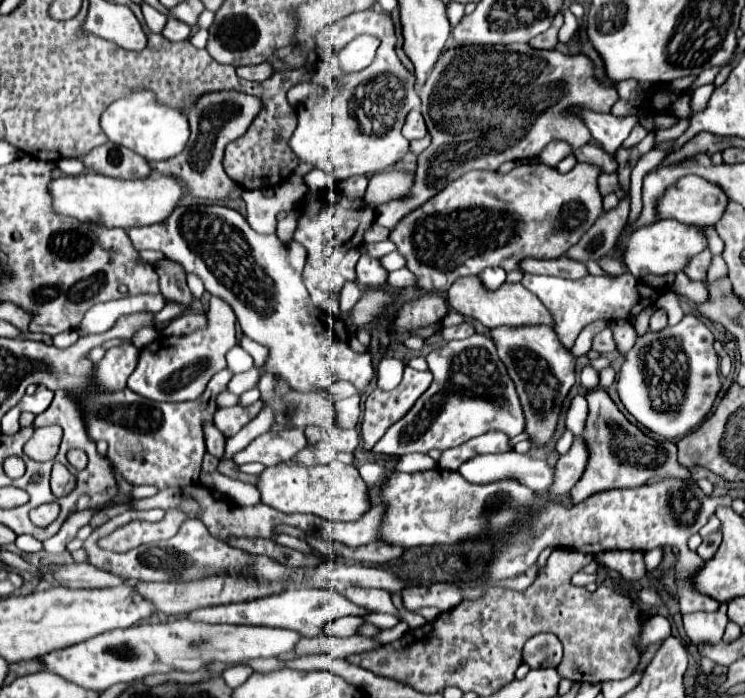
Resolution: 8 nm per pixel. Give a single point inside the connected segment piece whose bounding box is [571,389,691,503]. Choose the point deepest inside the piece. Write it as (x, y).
(622, 456)

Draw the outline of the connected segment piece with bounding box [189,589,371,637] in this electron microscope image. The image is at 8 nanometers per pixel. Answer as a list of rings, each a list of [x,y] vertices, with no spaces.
[[[291,589],[291,591],[283,591],[279,595],[269,595],[269,597],[261,597],[261,599],[253,599],[253,601],[203,607],[199,611],[193,611],[189,617],[203,619],[207,623],[243,623],[243,625],[285,627],[285,629],[295,629],[305,637],[319,637],[325,633],[325,625],[333,619],[345,617],[345,615],[369,615],[369,613],[371,613],[369,609],[351,603],[341,593],[335,593],[329,589]]]

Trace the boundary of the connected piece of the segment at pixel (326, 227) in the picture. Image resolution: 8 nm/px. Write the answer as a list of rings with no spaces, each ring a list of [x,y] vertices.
[[[341,195],[337,203],[321,209],[317,215],[309,217],[305,213],[299,213],[297,217],[297,229],[295,229],[293,239],[307,249],[307,265],[303,271],[305,285],[309,289],[313,303],[335,317],[339,317],[339,299],[335,297],[335,293],[339,293],[339,289],[345,285],[345,279],[341,277],[337,267],[341,259],[345,257],[345,253],[351,249],[347,243],[359,233],[361,235],[359,245],[361,245],[365,231],[373,223],[375,223],[375,207],[369,205],[363,197],[347,199],[345,195]]]

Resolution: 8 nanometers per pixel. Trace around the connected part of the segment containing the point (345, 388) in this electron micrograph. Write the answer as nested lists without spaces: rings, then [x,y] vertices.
[[[335,381],[335,385],[333,385],[333,393],[337,393],[337,397],[351,397],[351,395],[355,395],[357,393],[357,389],[351,385],[351,383],[347,383],[347,381]]]

